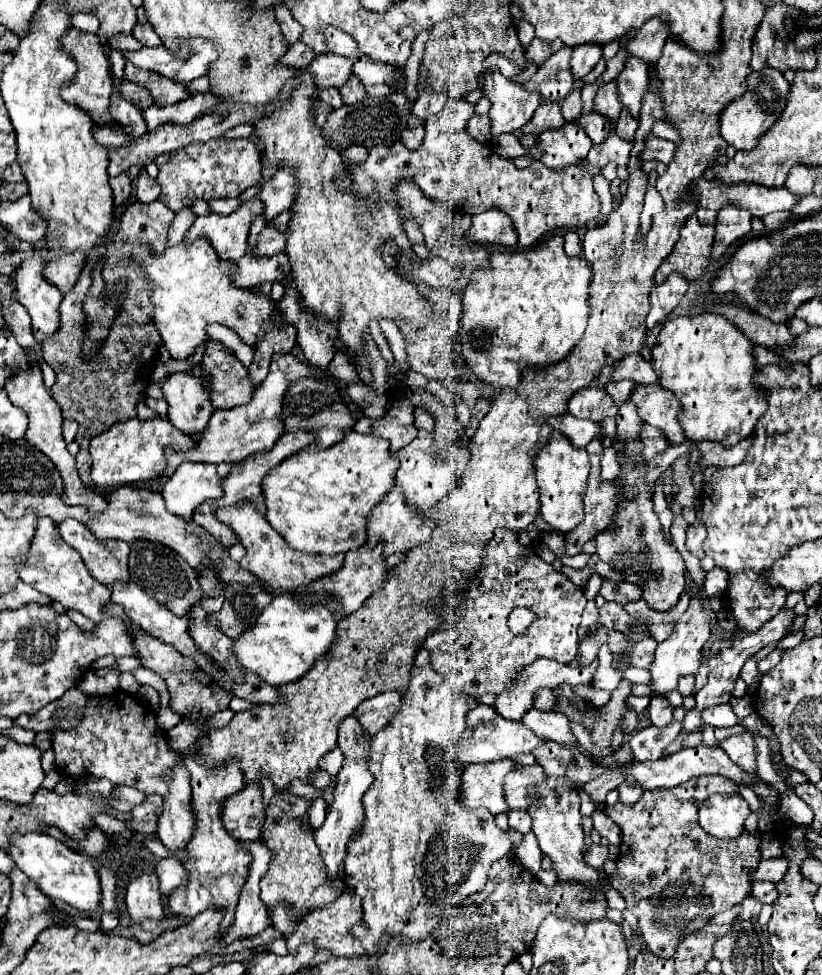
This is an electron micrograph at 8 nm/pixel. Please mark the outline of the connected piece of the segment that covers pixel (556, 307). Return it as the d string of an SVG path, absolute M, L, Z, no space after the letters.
M553 236L527 252L497 252L491 254L491 266L475 270L463 294L461 314L461 354L473 374L493 388L515 388L521 382L527 366L543 368L561 362L579 342L591 314L589 306L589 262L569 258L563 252L563 236Z

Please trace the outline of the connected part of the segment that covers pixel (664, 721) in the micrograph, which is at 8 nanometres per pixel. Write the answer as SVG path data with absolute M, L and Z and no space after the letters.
M655 696L649 704L649 718L651 724L657 728L667 726L673 720L673 706L663 696Z

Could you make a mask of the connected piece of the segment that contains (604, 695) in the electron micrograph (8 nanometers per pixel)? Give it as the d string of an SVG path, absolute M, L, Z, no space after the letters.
M575 686L573 690L575 690L575 692L579 692L579 694L581 694L581 698L588 702L592 702L595 706L606 704L611 696L610 692L591 689L589 686Z

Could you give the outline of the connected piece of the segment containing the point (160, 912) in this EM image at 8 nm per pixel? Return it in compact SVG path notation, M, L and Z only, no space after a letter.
M141 872L137 878L133 878L127 886L125 904L127 904L129 916L135 924L143 922L145 918L161 920L165 916L165 908L161 904L157 876L151 872Z

